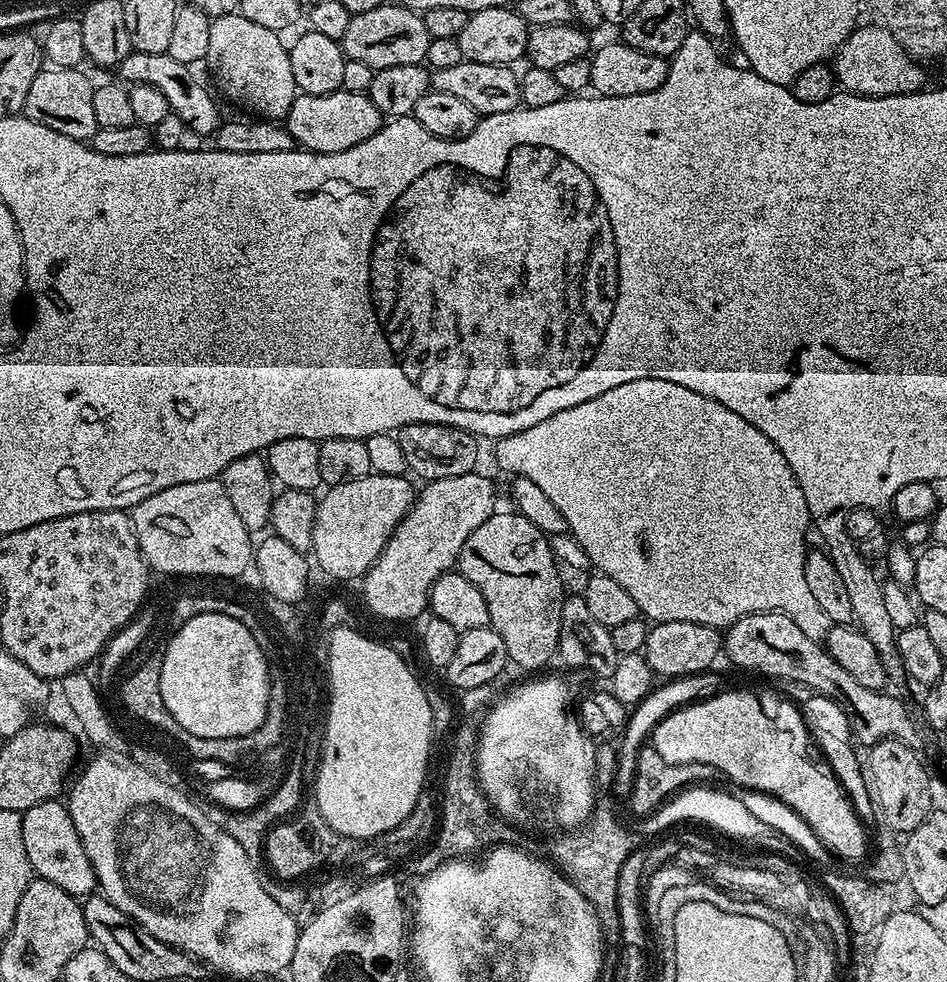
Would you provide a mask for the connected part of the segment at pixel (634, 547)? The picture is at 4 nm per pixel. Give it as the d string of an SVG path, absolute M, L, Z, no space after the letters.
M638 378L634 382L622 382L622 386L614 386L610 390L606 390L606 394L598 394L598 398L590 398L590 402L578 402L578 406L570 406L570 410L558 410L558 414L550 414L550 418L546 418L546 422L538 422L538 426L530 426L530 430L522 430L518 434L499 437L495 444L497 466L504 472L512 472L513 477L525 476L534 482L550 498L551 502L554 502L559 513L566 518L566 526L571 538L576 539L577 546L588 555L589 562L596 567L593 569L601 576L614 578L614 582L623 586L630 594L630 598L634 598L634 602L640 607L641 617L658 624L662 622L696 622L702 626L727 630L734 622L738 622L738 618L746 618L750 614L759 612L781 612L794 618L795 624L801 628L802 634L806 634L806 638L820 642L827 637L830 621L826 618L826 614L822 614L818 602L814 602L814 594L810 594L810 589L806 587L804 567L810 551L807 540L808 532L810 533L810 517L806 498L802 498L802 486L798 486L798 482L794 478L794 470L790 470L786 458L782 458L782 450L778 450L778 446L774 446L774 442L770 442L770 438L766 438L766 434L762 434L762 430L750 426L750 422L746 422L746 418L742 418L738 414L734 414L734 410L722 406L722 402L711 400L702 394L694 394L694 390L686 390L686 386L678 386L678 382L662 382L662 378Z

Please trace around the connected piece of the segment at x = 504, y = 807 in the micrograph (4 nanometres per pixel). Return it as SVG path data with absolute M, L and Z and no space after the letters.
M540 678L516 687L485 713L477 740L476 775L485 800L511 827L558 834L583 827L595 811L596 748L579 719L567 711L572 702L571 686L560 678Z

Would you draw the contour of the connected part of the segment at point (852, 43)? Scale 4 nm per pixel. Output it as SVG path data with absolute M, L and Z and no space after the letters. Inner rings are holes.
M857 26L834 57L837 85L845 92L859 96L889 96L919 92L925 87L924 72L917 61L902 56L892 40L882 32Z

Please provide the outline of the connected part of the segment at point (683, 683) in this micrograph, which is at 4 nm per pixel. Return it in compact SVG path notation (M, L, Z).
M709 670L700 673L698 676L682 676L669 679L667 682L661 683L664 684L661 688L659 685L652 691L641 704L635 705L631 709L626 720L626 727L622 732L624 741L620 744L620 757L616 760L616 781L612 784L613 790L620 795L620 798L626 797L628 792L632 790L632 783L636 777L636 761L642 751L642 745L651 737L653 728L664 717L669 716L676 709L684 707L685 704L695 704L707 700L708 697L714 696L721 691L722 684L720 684L719 678L714 673L715 671Z

